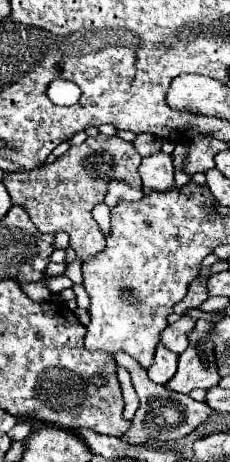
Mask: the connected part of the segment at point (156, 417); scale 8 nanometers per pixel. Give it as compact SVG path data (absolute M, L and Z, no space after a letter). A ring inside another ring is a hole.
M125 351L117 353L117 365L125 367L131 373L131 381L133 381L135 391L137 391L139 401L141 401L139 409L135 411L135 417L131 421L129 435L127 437L123 435L123 441L127 441L127 443L153 443L153 441L163 443L163 441L181 439L181 437L189 435L195 427L199 427L207 419L207 415L209 415L207 403L199 403L199 401L191 399L189 395L175 393L175 391L167 389L165 385L151 383L151 379L147 379L147 371L141 369L137 359L133 359Z

